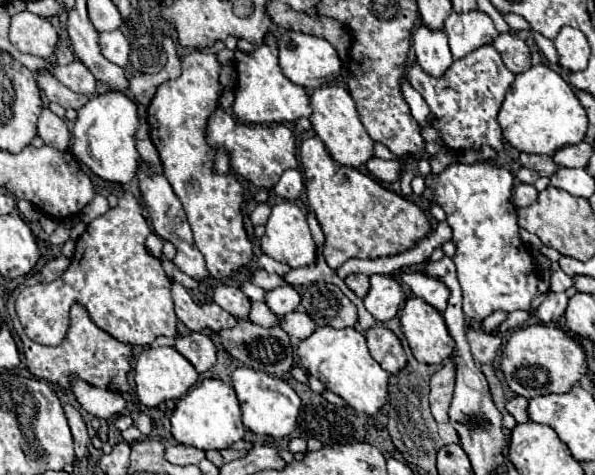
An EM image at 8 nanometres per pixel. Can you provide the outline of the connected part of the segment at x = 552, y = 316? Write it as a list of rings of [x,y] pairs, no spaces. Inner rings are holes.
[[[575,287],[567,289],[565,293],[549,293],[547,299],[537,307],[535,311],[535,317],[541,321],[541,323],[557,323],[563,313],[565,313],[565,307],[567,307],[567,301],[569,297],[575,293]]]

